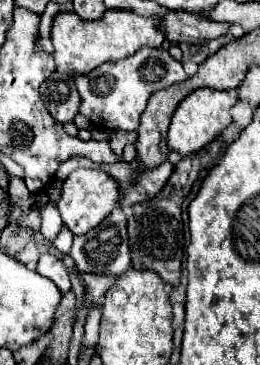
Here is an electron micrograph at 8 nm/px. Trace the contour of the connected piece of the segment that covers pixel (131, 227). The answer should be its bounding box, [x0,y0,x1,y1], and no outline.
[127,136,223,286]

